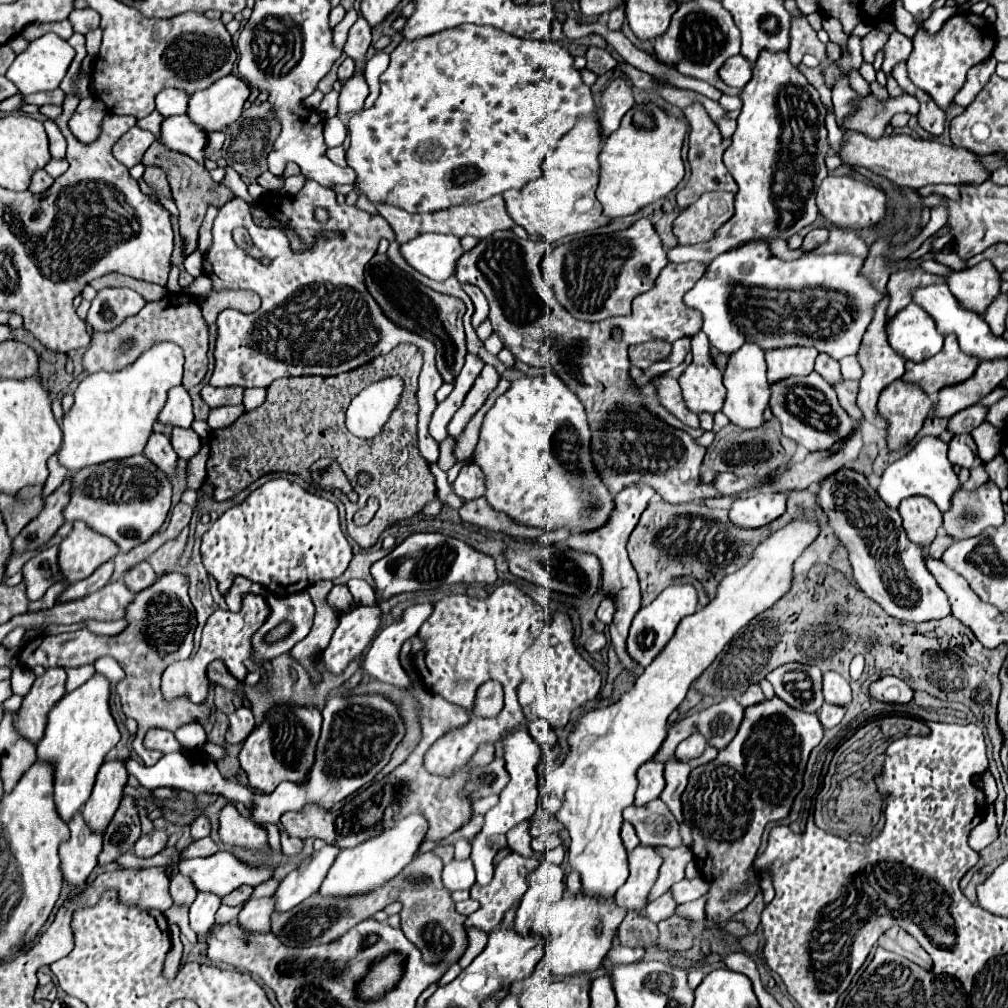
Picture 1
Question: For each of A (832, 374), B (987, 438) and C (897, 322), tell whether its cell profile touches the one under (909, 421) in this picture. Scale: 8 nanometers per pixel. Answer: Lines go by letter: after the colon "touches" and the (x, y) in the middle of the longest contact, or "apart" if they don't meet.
A: apart
B: apart
C: apart

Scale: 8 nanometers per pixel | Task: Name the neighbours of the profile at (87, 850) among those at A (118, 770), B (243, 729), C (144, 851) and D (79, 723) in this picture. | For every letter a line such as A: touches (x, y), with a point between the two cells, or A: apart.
A: touches (87, 825)
B: apart
C: apart
D: touches (74, 815)

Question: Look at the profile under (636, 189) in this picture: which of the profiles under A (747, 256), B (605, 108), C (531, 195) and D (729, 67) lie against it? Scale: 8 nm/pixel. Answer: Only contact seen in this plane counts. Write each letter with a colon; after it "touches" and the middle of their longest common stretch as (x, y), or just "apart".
A: apart
B: touches (620, 122)
C: touches (598, 182)
D: apart

